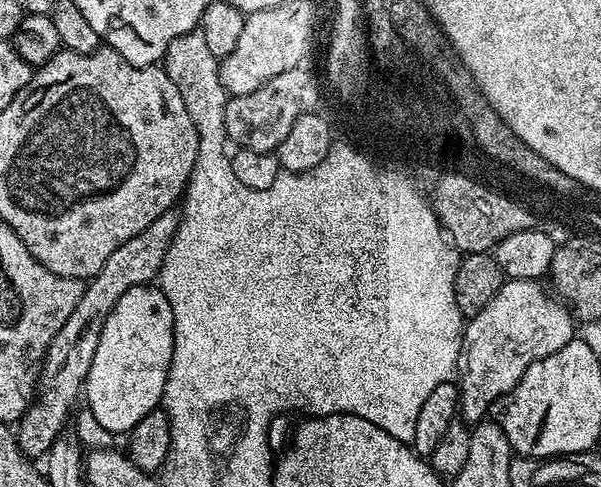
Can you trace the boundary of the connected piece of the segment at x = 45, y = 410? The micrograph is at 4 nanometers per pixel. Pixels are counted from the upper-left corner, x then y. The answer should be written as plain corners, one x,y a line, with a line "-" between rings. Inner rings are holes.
177,209
164,212
155,222
148,224
140,236
132,236
132,240
120,244
120,248
108,256
98,275
85,283
80,304
76,304
72,316
64,320
64,328
56,332
48,352
41,360
36,397
16,426
18,447
27,458
38,460
38,457
41,459
46,456
50,446
63,433
65,424
67,427
75,409
74,401
77,398
79,401
88,368
92,368
92,356
96,356
96,344
100,344
100,332
104,328
104,320
108,320
108,312
116,308
116,300
120,300
128,288
153,283
161,275
164,256
176,236
179,217

